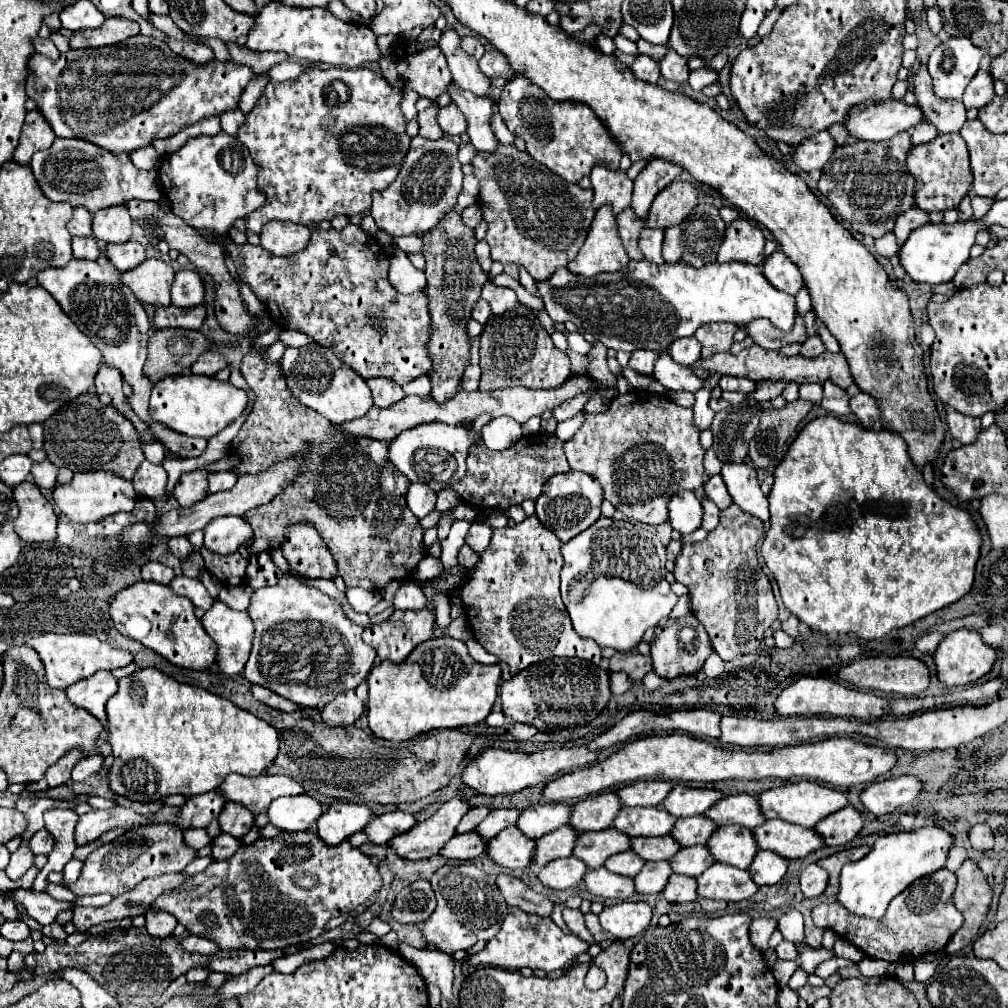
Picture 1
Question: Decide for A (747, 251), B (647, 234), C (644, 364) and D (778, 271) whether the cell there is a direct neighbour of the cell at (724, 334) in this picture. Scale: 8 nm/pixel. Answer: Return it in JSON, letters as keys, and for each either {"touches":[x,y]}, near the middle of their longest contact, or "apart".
{"A":"apart","B":"apart","C":"apart","D":"apart"}

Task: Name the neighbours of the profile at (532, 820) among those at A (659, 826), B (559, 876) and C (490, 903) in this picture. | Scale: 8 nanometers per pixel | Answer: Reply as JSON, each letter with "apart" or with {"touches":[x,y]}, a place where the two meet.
{"A":"apart","B":"apart","C":"apart"}

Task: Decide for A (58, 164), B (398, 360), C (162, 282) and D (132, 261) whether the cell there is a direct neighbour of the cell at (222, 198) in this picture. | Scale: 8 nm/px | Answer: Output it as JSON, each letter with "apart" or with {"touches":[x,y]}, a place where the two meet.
{"A":{"touches":[159,182]},"B":{"touches":[218,237]},"C":"apart","D":"apart"}

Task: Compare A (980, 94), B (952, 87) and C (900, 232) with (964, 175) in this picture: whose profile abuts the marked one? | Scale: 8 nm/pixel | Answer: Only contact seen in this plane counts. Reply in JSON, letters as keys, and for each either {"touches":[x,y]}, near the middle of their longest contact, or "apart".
{"A":"apart","B":"apart","C":{"touches":[921,208]}}

